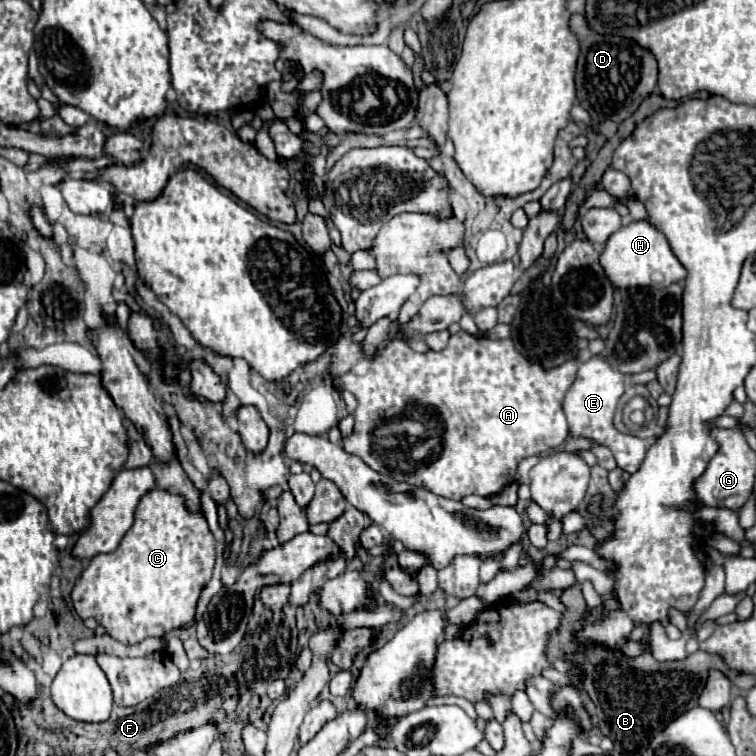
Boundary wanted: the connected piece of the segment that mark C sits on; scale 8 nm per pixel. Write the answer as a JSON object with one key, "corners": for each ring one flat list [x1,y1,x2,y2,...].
{"corners":[[152,488,140,498,134,512,134,524,122,538,120,546,110,554,94,556,88,568,82,572,80,582,72,590,74,610,82,620,96,618,98,624,104,626,112,638,116,638,118,642,126,642,128,646,152,636,160,638,164,632,192,622,198,594,204,584,212,580,214,564,216,538,210,532,202,510,192,512,180,494]]}

